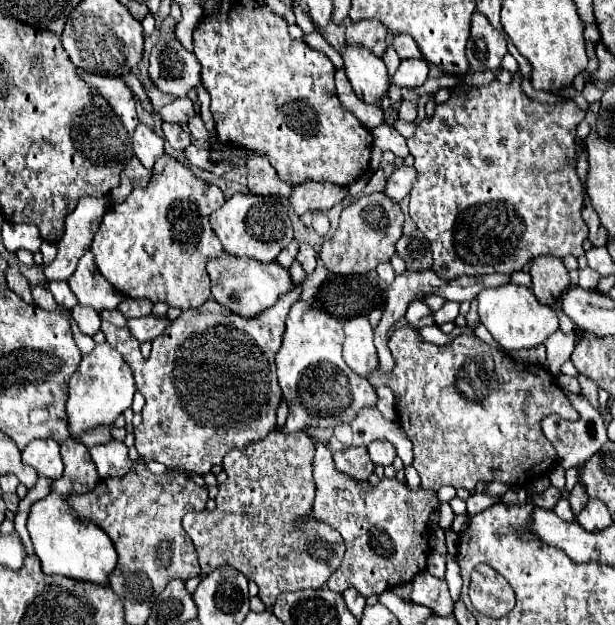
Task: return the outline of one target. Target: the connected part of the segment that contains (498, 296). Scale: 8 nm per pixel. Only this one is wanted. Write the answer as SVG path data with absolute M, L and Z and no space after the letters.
M506 285L496 289L486 289L478 297L478 313L482 325L492 333L492 337L506 349L506 351L518 351L518 349L532 349L540 343L544 343L556 329L558 319L556 313L550 307L542 307L532 289L522 285Z

